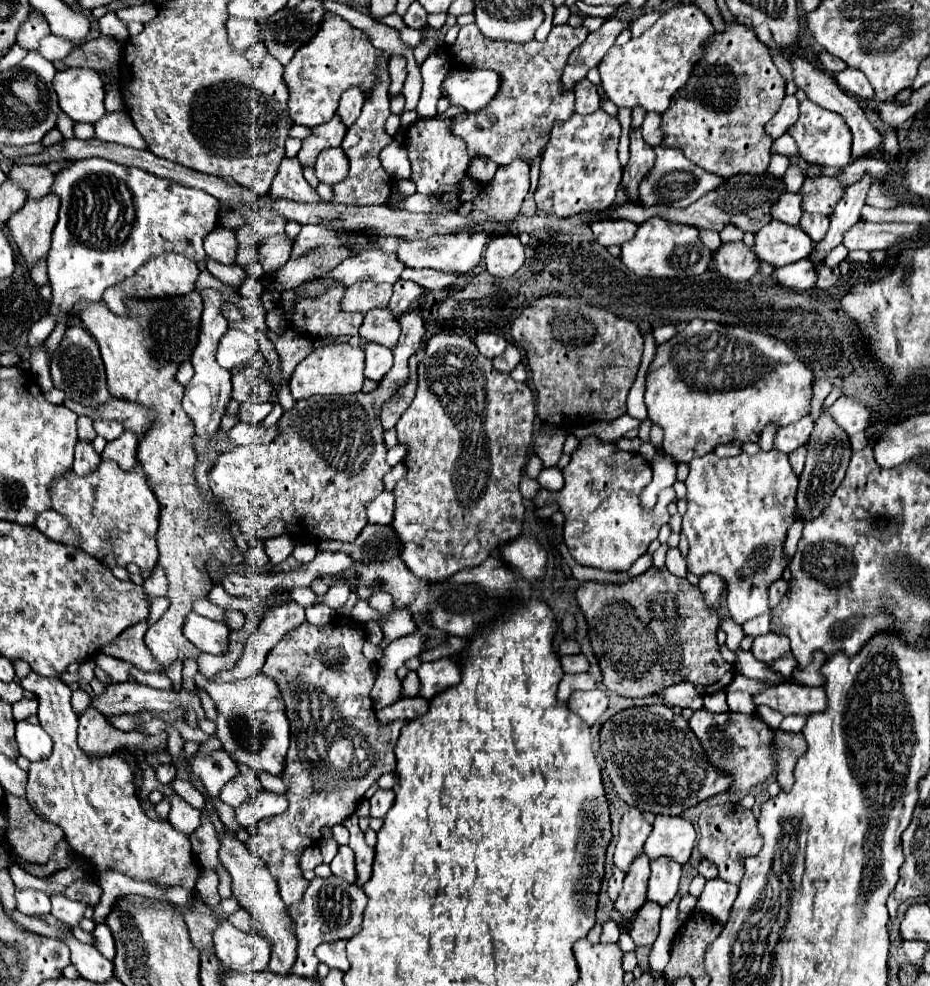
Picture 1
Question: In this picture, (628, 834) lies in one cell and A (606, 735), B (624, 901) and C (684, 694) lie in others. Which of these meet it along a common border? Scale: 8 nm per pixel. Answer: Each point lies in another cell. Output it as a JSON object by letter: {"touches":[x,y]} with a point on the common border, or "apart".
{"A":{"touches":[636,807]},"B":{"touches":[633,859]},"C":"apart"}

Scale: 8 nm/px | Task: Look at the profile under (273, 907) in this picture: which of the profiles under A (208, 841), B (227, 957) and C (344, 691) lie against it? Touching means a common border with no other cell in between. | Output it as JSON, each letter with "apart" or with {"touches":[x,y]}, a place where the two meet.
{"A":{"touches":[218,849]},"B":{"touches":[268,944]},"C":{"touches":[268,872]}}

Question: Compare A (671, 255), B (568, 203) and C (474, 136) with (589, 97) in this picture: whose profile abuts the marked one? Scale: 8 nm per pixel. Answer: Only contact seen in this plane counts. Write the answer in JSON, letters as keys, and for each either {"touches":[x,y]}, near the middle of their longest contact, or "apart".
{"A":"apart","B":{"touches":[585,114]},"C":{"touches":[573,101]}}

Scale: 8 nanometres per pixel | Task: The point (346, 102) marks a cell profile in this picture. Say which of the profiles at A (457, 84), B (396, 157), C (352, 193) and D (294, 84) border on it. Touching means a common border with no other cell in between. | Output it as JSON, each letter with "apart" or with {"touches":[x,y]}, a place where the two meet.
{"A":"apart","B":"apart","C":{"touches":[358,115]},"D":{"touches":[346,91]}}

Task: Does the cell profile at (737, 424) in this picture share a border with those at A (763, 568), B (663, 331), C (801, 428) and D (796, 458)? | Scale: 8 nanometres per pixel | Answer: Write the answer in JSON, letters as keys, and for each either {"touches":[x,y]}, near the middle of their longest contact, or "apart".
{"A":{"touches":[699,456]},"B":{"touches":[670,337]},"C":{"touches":[793,422]},"D":"apart"}

